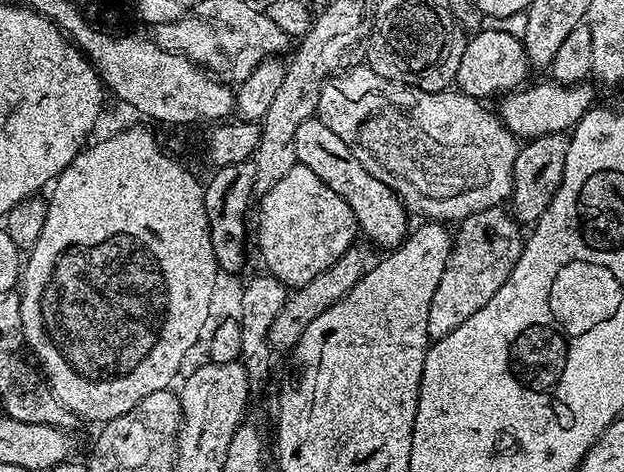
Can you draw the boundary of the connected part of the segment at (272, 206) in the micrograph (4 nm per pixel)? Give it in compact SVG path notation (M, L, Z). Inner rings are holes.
M296 164L288 175L284 175L266 193L261 194L262 206L258 209L258 253L262 256L265 272L271 273L282 285L297 287L309 283L326 269L332 268L338 259L355 244L354 239L359 232L356 219L352 215L352 207L320 179L308 167Z

